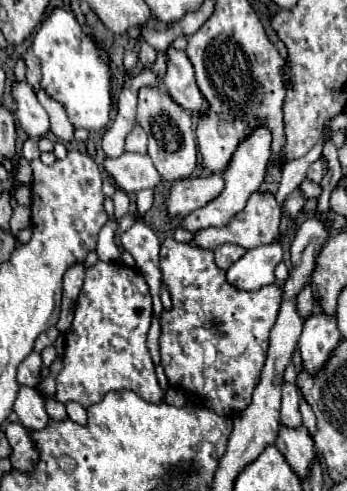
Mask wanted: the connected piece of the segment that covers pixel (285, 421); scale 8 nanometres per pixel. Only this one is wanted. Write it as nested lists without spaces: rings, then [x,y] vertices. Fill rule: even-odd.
[[[292,385],[292,393],[282,393],[282,409],[280,409],[280,421],[284,427],[296,429],[302,425],[300,415],[300,395],[298,389]]]

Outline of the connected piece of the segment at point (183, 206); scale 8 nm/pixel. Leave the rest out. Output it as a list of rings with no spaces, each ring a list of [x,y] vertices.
[[[214,173],[210,177],[188,177],[178,181],[168,195],[168,213],[186,217],[190,211],[204,207],[212,199],[216,199],[224,189],[222,173]]]

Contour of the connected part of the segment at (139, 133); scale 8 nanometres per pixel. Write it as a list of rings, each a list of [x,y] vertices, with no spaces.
[[[136,125],[136,129],[128,135],[126,141],[126,151],[134,151],[134,153],[146,153],[148,136],[142,131],[140,125]]]

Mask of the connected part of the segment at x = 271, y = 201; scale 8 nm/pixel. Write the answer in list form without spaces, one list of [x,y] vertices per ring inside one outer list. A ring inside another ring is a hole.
[[[254,191],[246,203],[246,207],[224,227],[224,229],[204,229],[200,233],[196,233],[190,241],[190,245],[194,247],[202,247],[202,249],[210,249],[214,251],[218,245],[224,243],[236,243],[244,249],[254,249],[256,245],[268,245],[276,239],[278,235],[278,225],[280,225],[280,207],[276,203],[274,193],[260,193]]]

